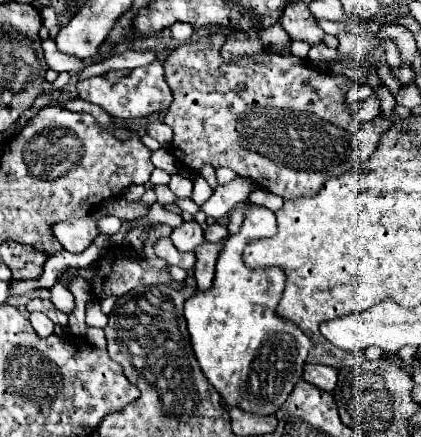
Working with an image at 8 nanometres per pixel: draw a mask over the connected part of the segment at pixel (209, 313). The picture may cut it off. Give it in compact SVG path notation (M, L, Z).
M253 205L245 209L243 215L245 217L239 233L231 235L225 241L223 251L219 253L213 287L207 291L195 291L185 301L185 319L187 319L187 331L191 335L191 347L197 357L197 363L209 385L221 395L221 401L229 407L239 407L245 413L273 415L285 403L285 399L301 379L305 357L311 349L311 341L297 325L283 321L275 313L287 277L277 273L277 269L247 269L247 265L243 265L243 249L249 241L271 237L277 233L275 213L271 213L265 207Z

